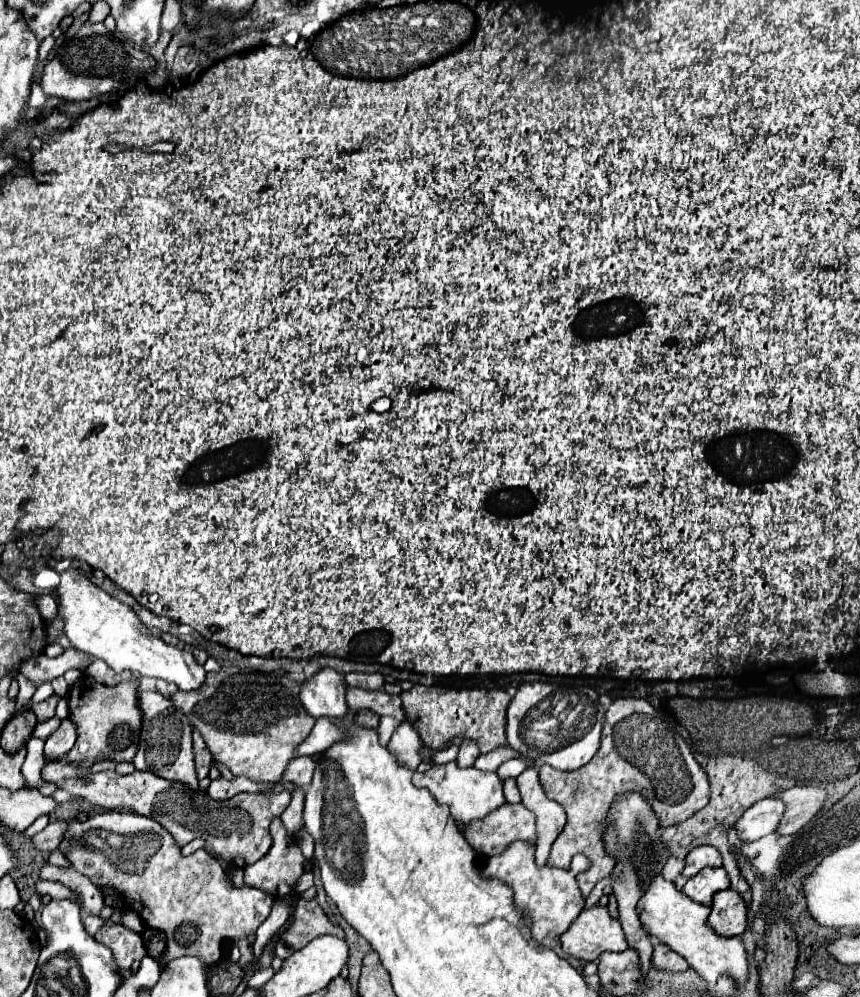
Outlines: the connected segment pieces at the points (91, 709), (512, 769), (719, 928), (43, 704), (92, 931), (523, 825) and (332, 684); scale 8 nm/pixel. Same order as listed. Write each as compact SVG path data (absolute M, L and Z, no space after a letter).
M82 677L74 687L70 687L68 695L70 717L78 725L76 745L68 751L68 761L76 761L80 767L92 767L98 761L132 761L138 749L140 735L140 719L136 705L136 685L132 681L122 681L116 687L106 687L96 683L92 677Z
M514 758L504 762L497 769L496 773L504 781L509 777L516 778L524 769L528 767L528 759Z
M724 889L714 895L710 927L714 927L716 933L724 935L724 937L736 937L746 931L748 907L738 891Z
M52 695L52 697L48 697L48 699L40 701L40 703L32 703L30 707L32 707L32 711L36 713L38 721L42 721L42 719L50 719L50 717L54 715L58 701L60 701L60 697L58 697L58 695Z
M89 915L82 919L82 923L87 933L94 936L103 927L105 921L100 917Z
M502 805L486 821L474 821L464 831L464 837L478 853L502 853L512 841L526 841L536 845L536 815L524 805Z
M328 667L300 683L300 701L312 717L344 717L348 711L344 693L342 675Z

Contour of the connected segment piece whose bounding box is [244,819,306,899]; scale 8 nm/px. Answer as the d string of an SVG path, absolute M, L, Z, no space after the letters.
M276 819L272 825L270 825L270 833L274 837L274 843L272 843L272 849L256 863L244 867L244 881L246 886L262 889L266 891L268 895L280 899L280 897L286 897L294 891L294 885L296 881L300 879L300 875L304 873L304 855L302 851L298 849L298 843L294 837L288 837L284 827L282 827L282 821Z

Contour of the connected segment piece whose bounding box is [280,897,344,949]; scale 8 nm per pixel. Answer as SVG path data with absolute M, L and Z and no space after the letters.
M300 897L290 927L280 935L280 941L292 949L302 949L308 941L312 941L318 935L336 935L344 937L344 931L338 925L332 925L326 913L320 909L316 899L304 899Z

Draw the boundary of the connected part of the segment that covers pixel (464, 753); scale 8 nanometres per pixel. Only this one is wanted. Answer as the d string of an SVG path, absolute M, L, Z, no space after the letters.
M464 737L462 743L460 743L460 751L458 751L456 763L458 763L458 767L470 767L470 765L474 765L474 761L476 761L478 755L480 755L478 743Z

